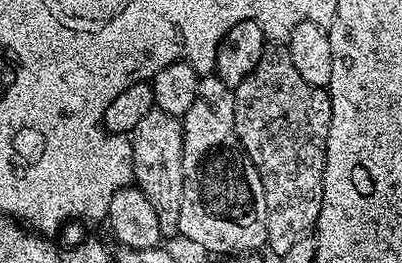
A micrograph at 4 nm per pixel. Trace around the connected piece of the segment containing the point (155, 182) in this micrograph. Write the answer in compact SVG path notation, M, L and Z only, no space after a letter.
M153 109L137 121L137 125L129 132L131 140L131 174L134 186L140 187L149 197L149 205L153 205L153 213L159 218L159 230L164 236L175 235L179 229L181 217L181 189L183 188L183 124L176 116Z

